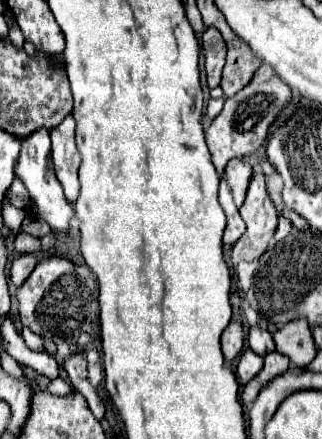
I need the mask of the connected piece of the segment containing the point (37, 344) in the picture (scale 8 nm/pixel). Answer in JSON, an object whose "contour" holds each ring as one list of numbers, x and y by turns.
{"contour":[[23,327,23,331,21,331,21,335,23,335,23,339,25,339,25,343,29,345,29,349,33,349,33,351,45,351,45,341,39,337,39,335,35,335,35,333,31,333,31,329,27,329,27,327]]}

